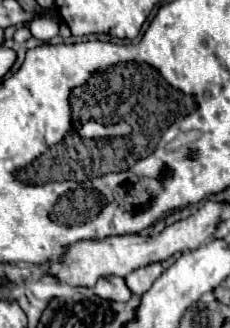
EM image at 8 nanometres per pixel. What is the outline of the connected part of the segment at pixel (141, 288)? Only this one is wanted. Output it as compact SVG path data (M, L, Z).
M148 264L144 268L138 268L134 270L132 274L128 274L124 280L126 280L126 286L128 290L132 292L132 296L142 296L146 290L150 290L150 286L154 284L154 280L164 272L164 266L162 264Z

